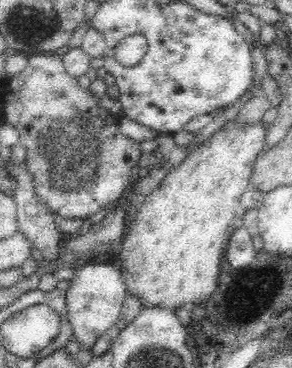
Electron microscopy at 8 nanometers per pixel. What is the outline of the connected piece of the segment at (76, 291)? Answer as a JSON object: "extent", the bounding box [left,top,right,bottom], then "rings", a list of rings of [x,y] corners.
{"extent":[65,263,127,351],"rings":[[[116,263],[80,264],[77,267],[65,295],[68,320],[73,328],[74,339],[80,343],[80,351],[91,349],[97,338],[119,319],[127,294],[123,276]]]}

